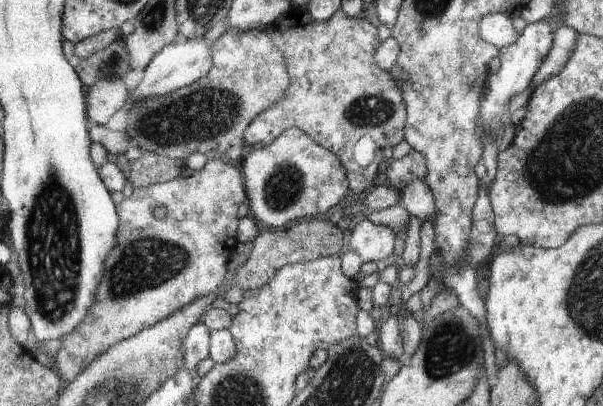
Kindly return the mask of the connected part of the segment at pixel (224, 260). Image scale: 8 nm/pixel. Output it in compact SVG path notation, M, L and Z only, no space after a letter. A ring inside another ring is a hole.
M220 158L209 160L200 172L185 172L173 181L133 189L133 193L117 205L121 220L118 244L110 250L110 258L106 258L106 278L102 278L102 286L98 286L97 305L72 334L60 339L61 349L52 363L62 380L65 383L74 382L88 366L92 366L119 342L158 324L197 298L221 290L228 277L226 265L237 254L240 207L247 203L248 197L241 167ZM158 206L168 209L164 218L154 214Z

